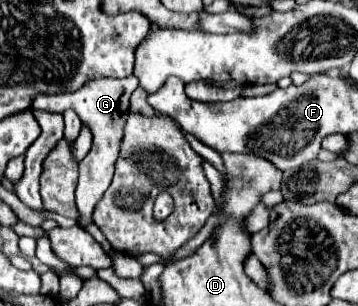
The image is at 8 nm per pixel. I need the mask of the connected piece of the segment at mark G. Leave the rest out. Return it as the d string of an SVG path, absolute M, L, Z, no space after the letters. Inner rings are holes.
M125 77L125 79L95 79L87 81L81 89L73 93L55 93L55 95L37 95L33 97L33 109L47 109L55 113L63 113L65 109L75 109L77 115L85 125L89 125L93 133L93 147L87 153L87 157L79 163L79 183L75 189L77 197L77 209L81 213L79 225L91 223L91 213L95 205L101 201L103 193L111 185L113 177L113 165L117 161L119 153L119 143L123 137L123 125L125 125L125 115L129 107L129 97L137 89L137 77Z

